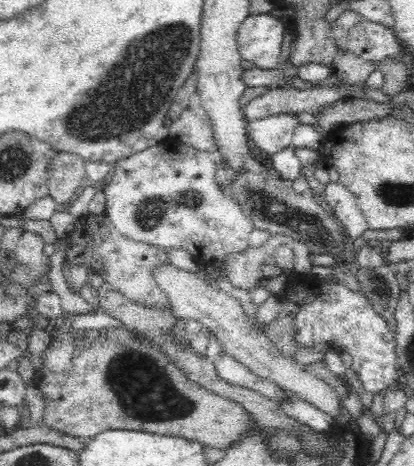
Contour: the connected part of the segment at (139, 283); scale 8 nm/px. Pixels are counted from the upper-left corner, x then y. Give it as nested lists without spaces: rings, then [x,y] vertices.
[[[106,212],[95,215],[89,213],[83,219],[76,220],[74,227],[66,236],[68,248],[65,251],[65,260],[62,270],[82,266],[88,273],[94,272],[102,277],[103,283],[108,283],[114,291],[124,295],[126,300],[152,309],[170,309],[169,298],[162,292],[152,271],[156,267],[170,264],[168,254],[161,248],[132,242],[123,237],[107,220]]]

